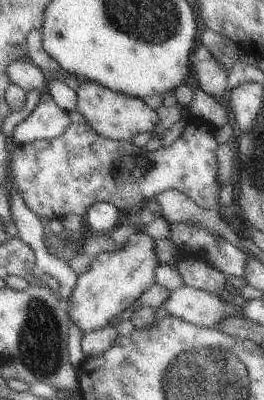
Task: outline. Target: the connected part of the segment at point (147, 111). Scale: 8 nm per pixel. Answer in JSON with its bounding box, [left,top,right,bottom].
[76,80,160,141]

